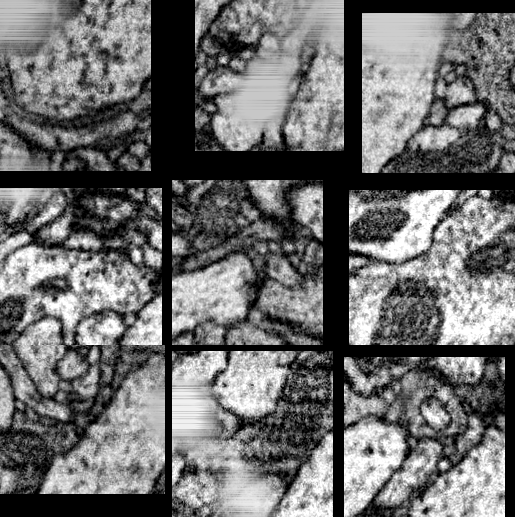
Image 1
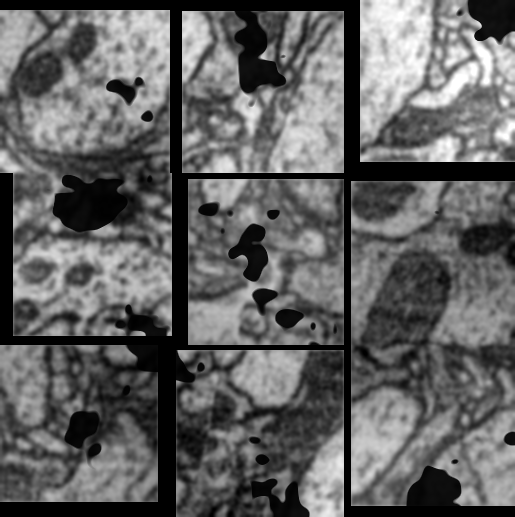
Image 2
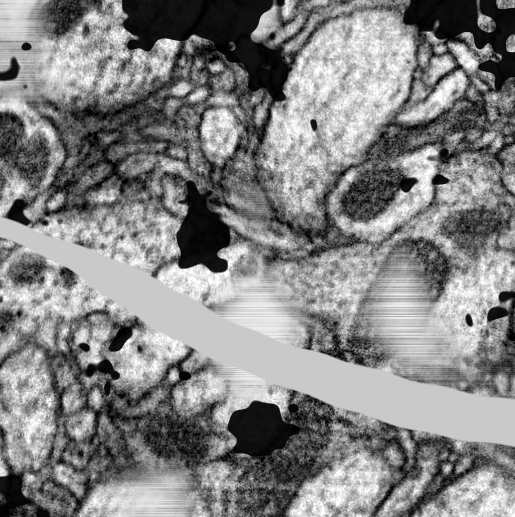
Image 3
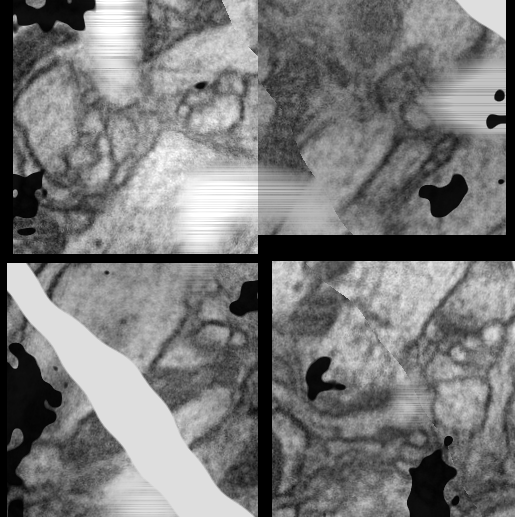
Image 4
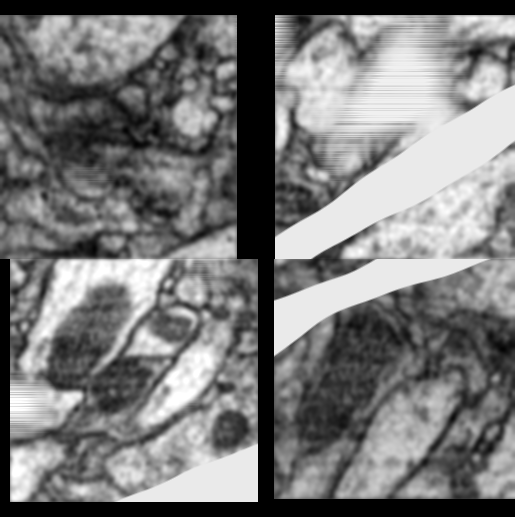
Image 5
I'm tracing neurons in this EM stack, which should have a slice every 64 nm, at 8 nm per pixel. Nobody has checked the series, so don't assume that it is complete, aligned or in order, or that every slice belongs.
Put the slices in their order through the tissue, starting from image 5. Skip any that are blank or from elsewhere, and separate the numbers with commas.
5, 4, 1, 2, 3

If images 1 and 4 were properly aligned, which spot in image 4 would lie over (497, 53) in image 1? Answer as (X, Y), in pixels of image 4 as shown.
(240, 276)

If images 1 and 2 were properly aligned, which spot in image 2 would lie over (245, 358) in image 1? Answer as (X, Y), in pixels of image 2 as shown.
(277, 338)

